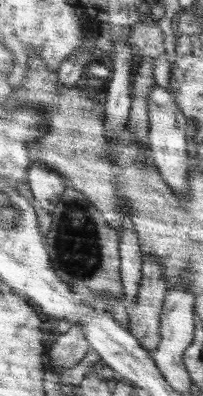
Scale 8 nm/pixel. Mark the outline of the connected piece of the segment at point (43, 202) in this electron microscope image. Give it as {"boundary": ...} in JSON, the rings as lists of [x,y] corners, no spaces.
{"boundary":[[[32,164],[32,170],[28,172],[27,184],[29,184],[35,203],[46,212],[52,212],[56,204],[60,202],[64,192],[64,180],[56,172],[48,172],[44,164]]]}

